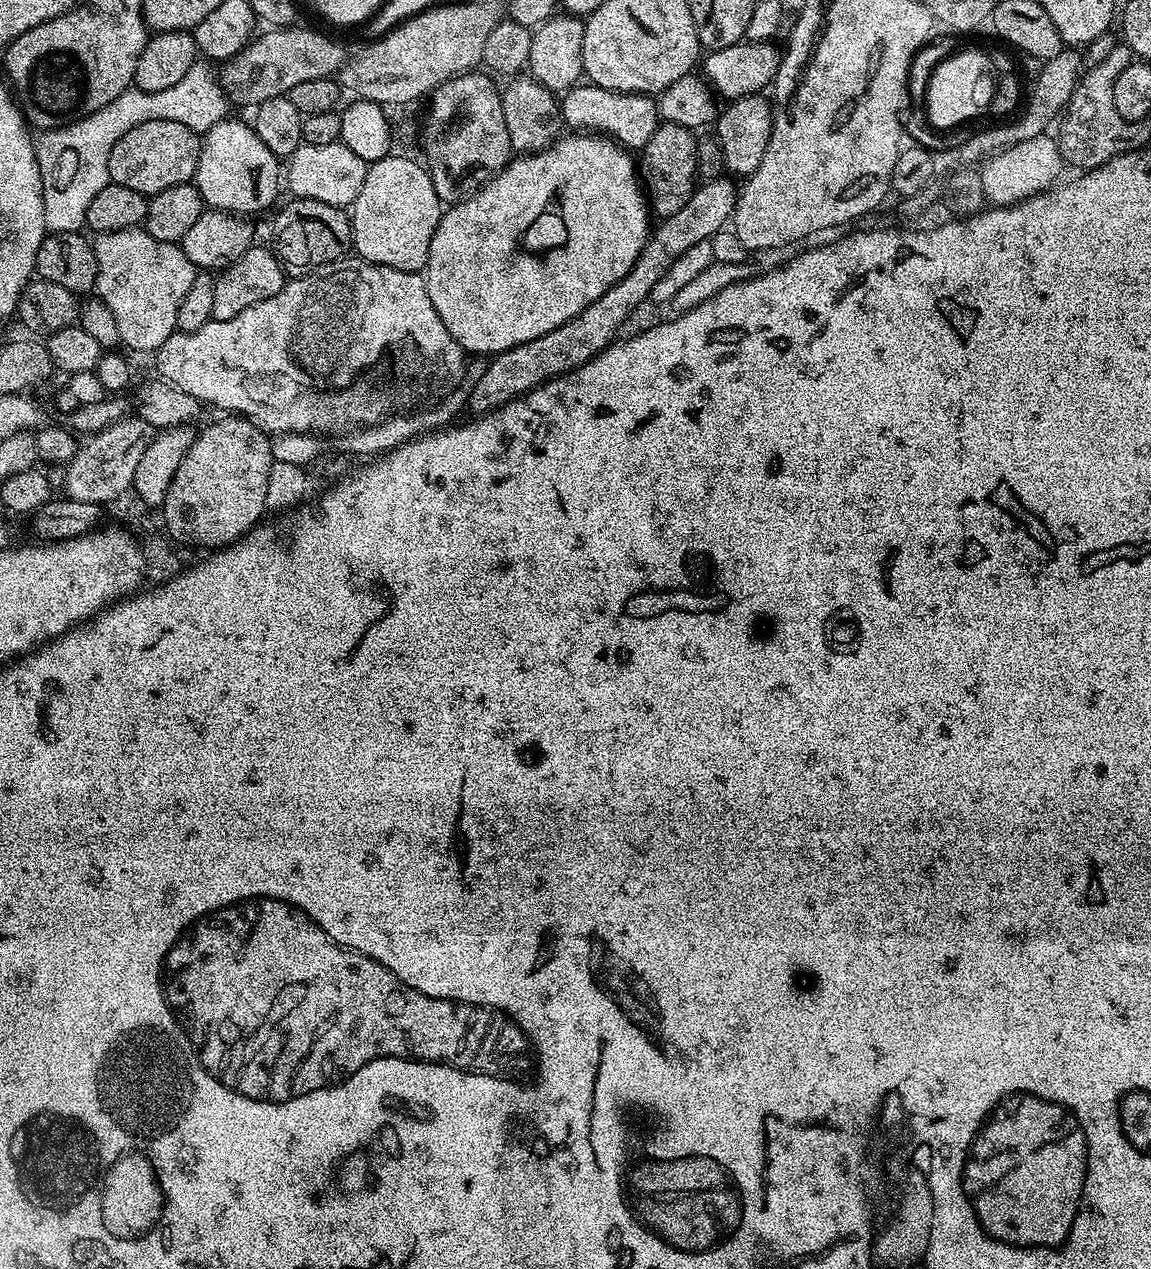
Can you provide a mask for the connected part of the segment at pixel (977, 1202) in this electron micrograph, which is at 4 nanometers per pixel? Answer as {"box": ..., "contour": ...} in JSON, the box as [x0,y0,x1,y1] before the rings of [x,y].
{"box":[962,1094,1088,1248],"contour":[[[1023,1094],[1001,1100],[991,1113],[990,1124],[1004,1129],[993,1138],[988,1160],[969,1159],[962,1168],[962,1192],[984,1227],[983,1235],[1017,1248],[1061,1247],[1073,1235],[1076,1215],[1080,1208],[1082,1212],[1084,1181],[1088,1179],[1088,1147],[1082,1126],[1061,1104]]]}

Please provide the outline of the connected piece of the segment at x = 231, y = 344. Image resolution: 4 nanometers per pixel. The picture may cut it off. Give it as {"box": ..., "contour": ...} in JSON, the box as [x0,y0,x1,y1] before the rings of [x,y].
{"box":[154,258,466,438],"contour":[[[341,258],[322,266],[318,270],[309,272],[307,276],[297,276],[285,283],[284,289],[274,298],[266,298],[254,306],[246,306],[242,314],[234,314],[234,318],[225,320],[207,320],[198,330],[193,332],[173,332],[162,346],[156,349],[154,359],[159,379],[172,384],[178,390],[198,398],[201,405],[213,404],[224,414],[235,414],[257,424],[263,432],[269,434],[283,434],[294,432],[297,434],[319,434],[321,437],[337,436],[343,438],[362,428],[375,428],[389,418],[401,414],[411,413],[419,404],[427,402],[431,396],[443,398],[465,383],[464,359],[466,353],[460,343],[452,337],[450,330],[442,326],[442,318],[438,318],[438,310],[434,310],[434,302],[430,302],[428,281],[420,272],[403,272],[394,270],[390,266],[370,264],[359,258]]]}

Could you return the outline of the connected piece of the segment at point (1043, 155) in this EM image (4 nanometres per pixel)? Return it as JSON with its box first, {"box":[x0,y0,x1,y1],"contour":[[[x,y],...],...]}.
{"box":[979,133,1064,207],"contour":[[[1047,133],[987,158],[979,169],[984,197],[995,207],[1008,207],[1049,190],[1057,183],[1061,170],[1064,170],[1064,163],[1059,143]]]}

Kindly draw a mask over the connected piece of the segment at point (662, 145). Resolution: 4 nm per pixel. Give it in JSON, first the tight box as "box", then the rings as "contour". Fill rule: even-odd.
{"box":[638,123,698,218],"contour":[[[661,123],[650,142],[638,156],[638,175],[646,189],[646,199],[653,213],[663,218],[682,210],[698,187],[696,178],[696,142],[693,129],[680,124]]]}

